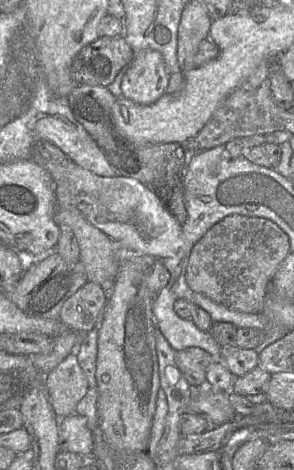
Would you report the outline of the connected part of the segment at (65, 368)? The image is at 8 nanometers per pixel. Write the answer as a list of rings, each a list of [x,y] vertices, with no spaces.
[[[74,351],[45,375],[44,383],[59,419],[76,413],[76,407],[88,388],[87,378],[78,364]]]

